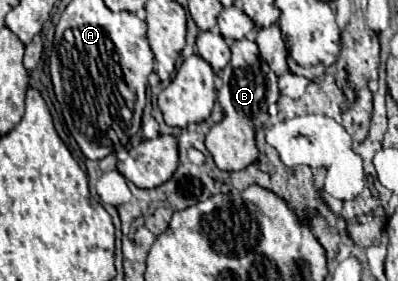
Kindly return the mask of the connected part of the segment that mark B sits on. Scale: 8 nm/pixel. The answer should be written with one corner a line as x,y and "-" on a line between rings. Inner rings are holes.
247,38
235,40
231,44
231,52
233,52
231,62
227,64
227,68
223,68
219,72
223,86
217,94
217,102
223,110
223,120
217,122
205,138
205,146
207,146
209,154
213,156
217,168
227,170
227,172
243,170
263,156
255,142
255,134
261,128
259,114
267,108
269,96
277,98
277,94
279,94
277,76
275,76
275,72
271,72
267,62
261,60
259,48
255,42
251,42

